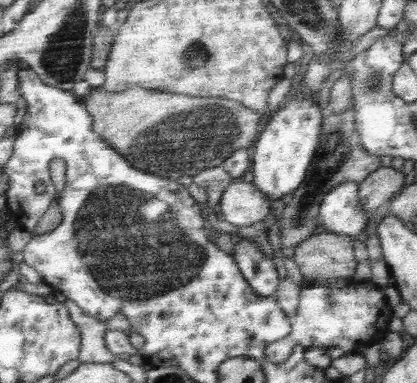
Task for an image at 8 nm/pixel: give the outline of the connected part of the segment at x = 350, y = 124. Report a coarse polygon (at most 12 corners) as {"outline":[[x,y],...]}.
{"outline":[[351,102],[325,117],[307,178],[281,219],[282,252],[319,225],[324,196],[381,167]]}

